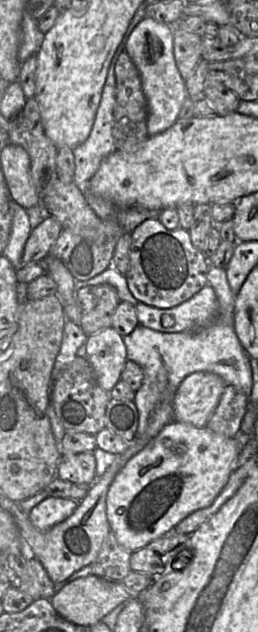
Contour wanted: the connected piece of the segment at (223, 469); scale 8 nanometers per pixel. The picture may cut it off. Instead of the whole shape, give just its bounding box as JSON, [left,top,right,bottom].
[106,420,241,552]

